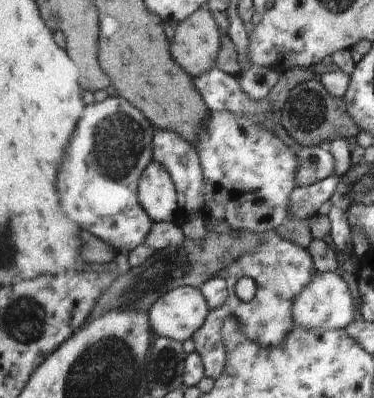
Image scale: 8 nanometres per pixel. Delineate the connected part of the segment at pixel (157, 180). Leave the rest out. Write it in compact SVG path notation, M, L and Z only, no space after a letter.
M155 160L145 168L138 181L138 200L155 223L177 221L178 201L175 186L166 167Z

